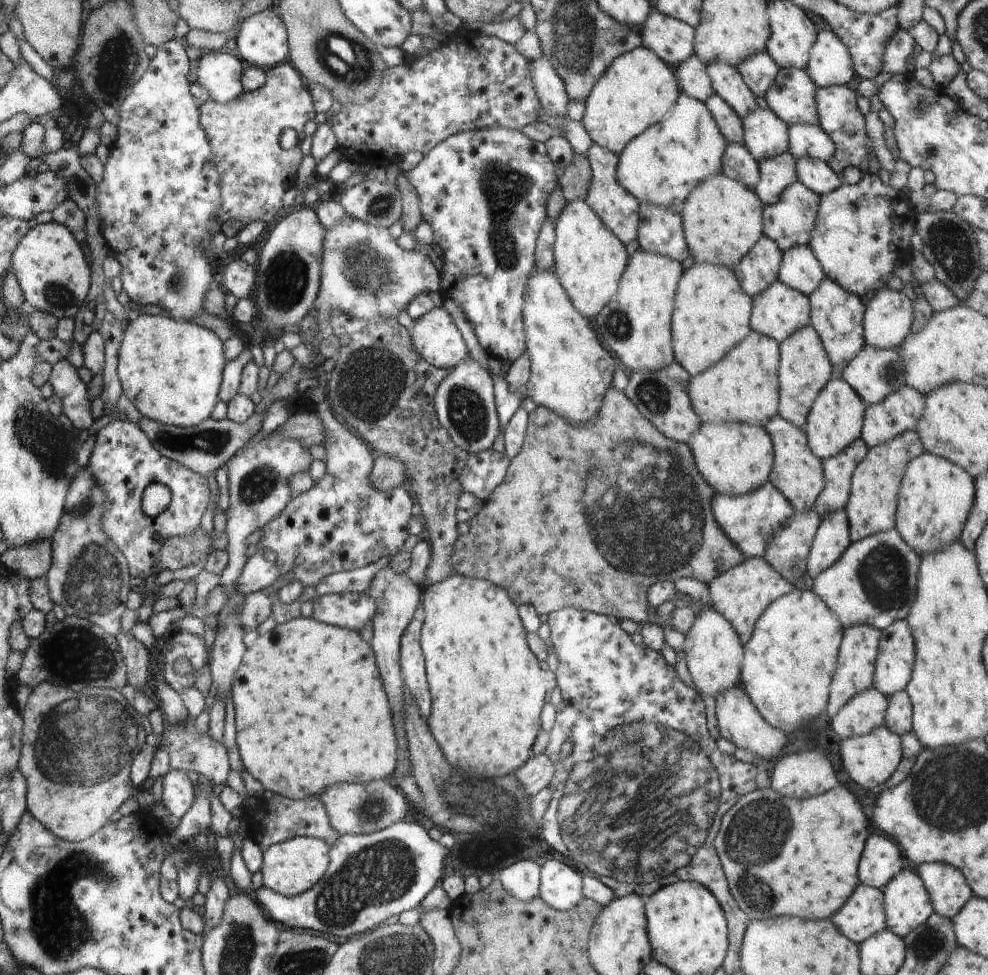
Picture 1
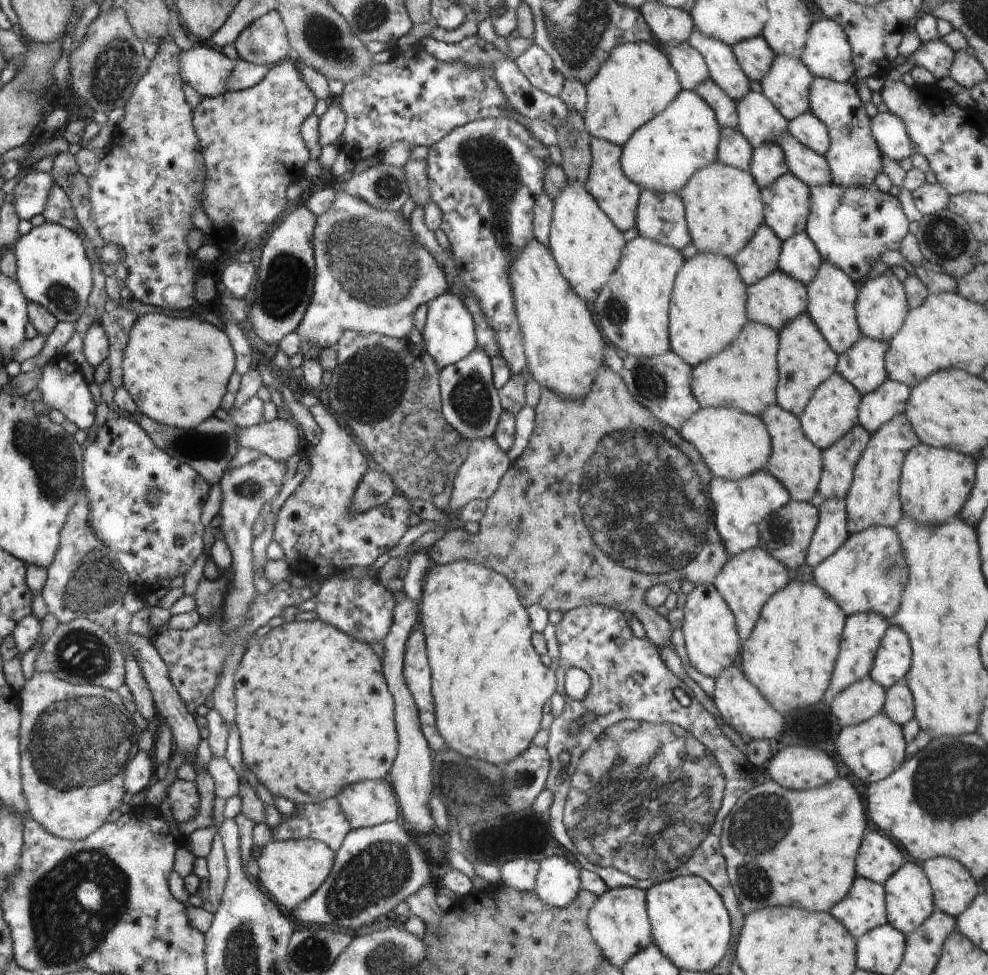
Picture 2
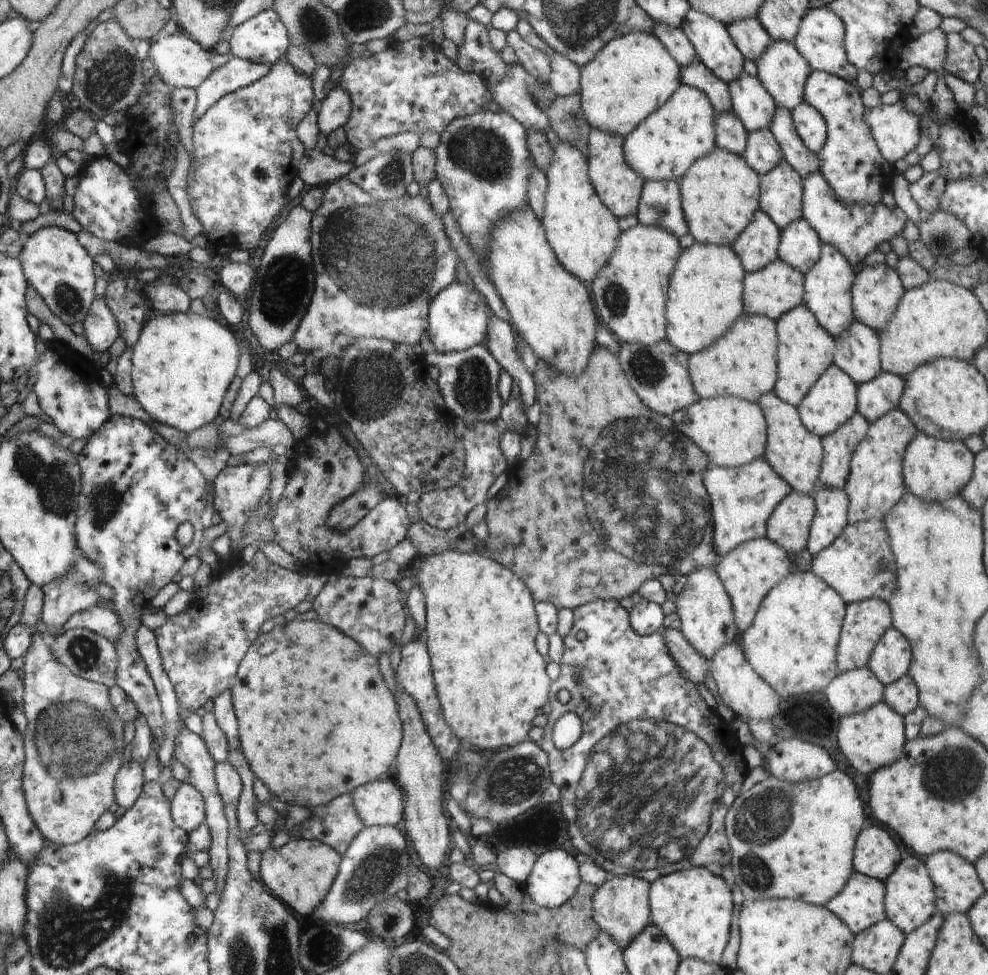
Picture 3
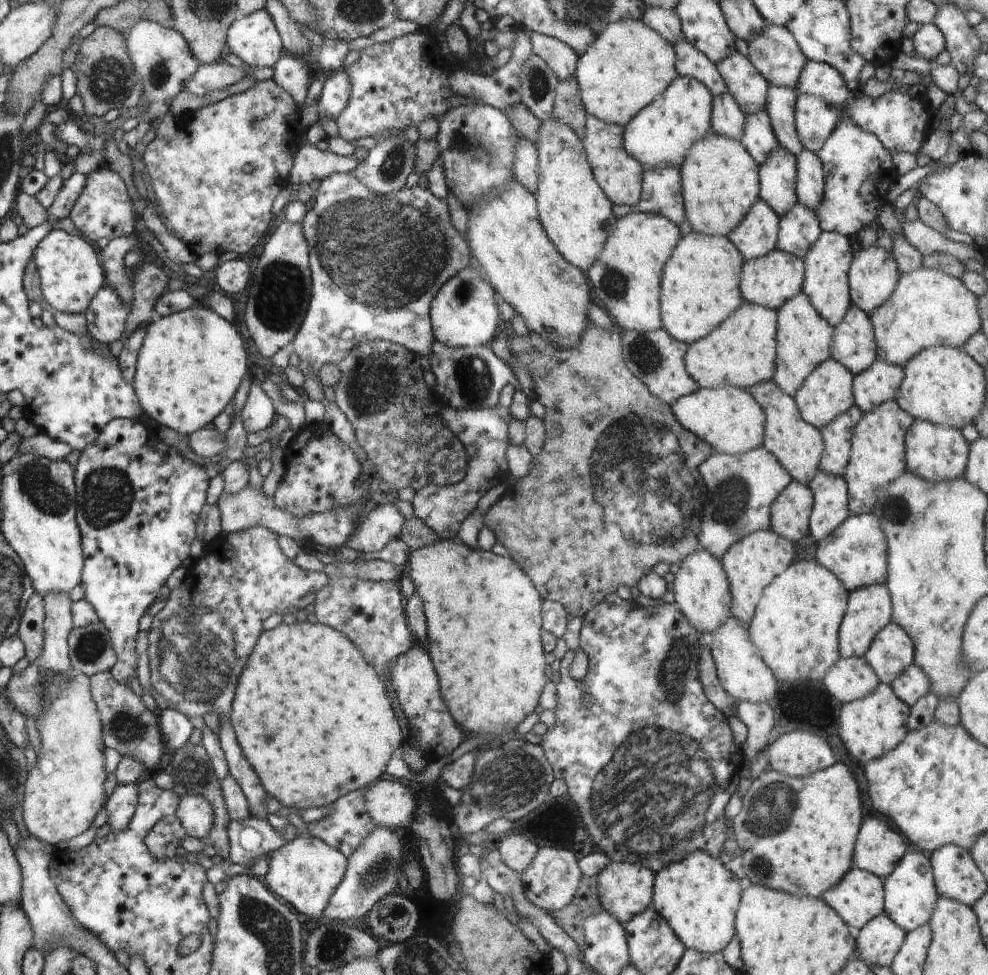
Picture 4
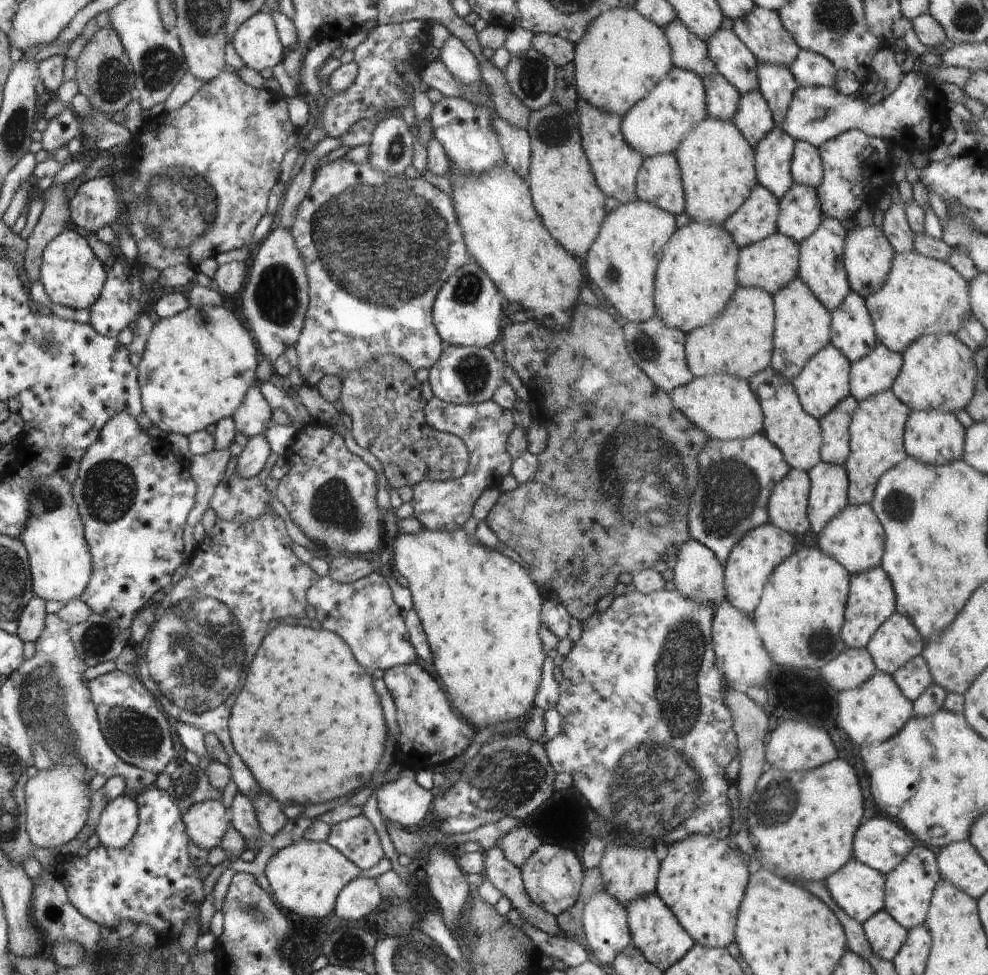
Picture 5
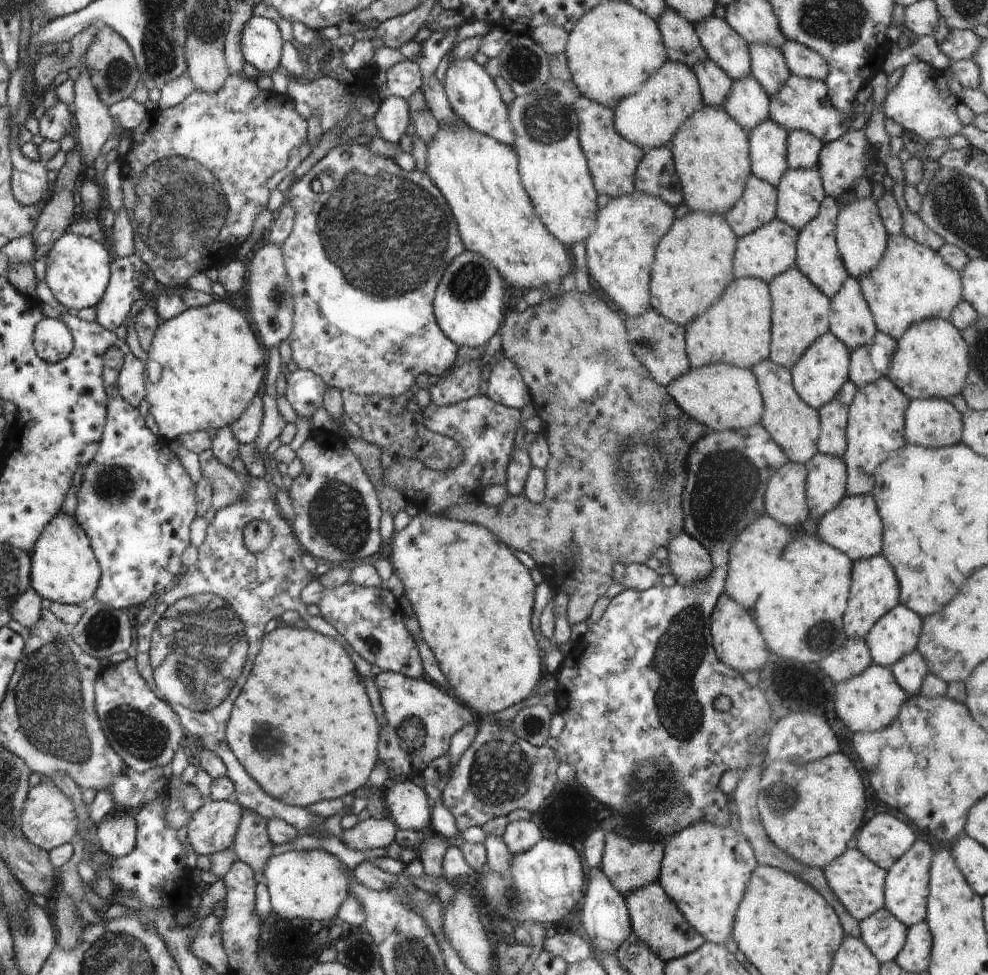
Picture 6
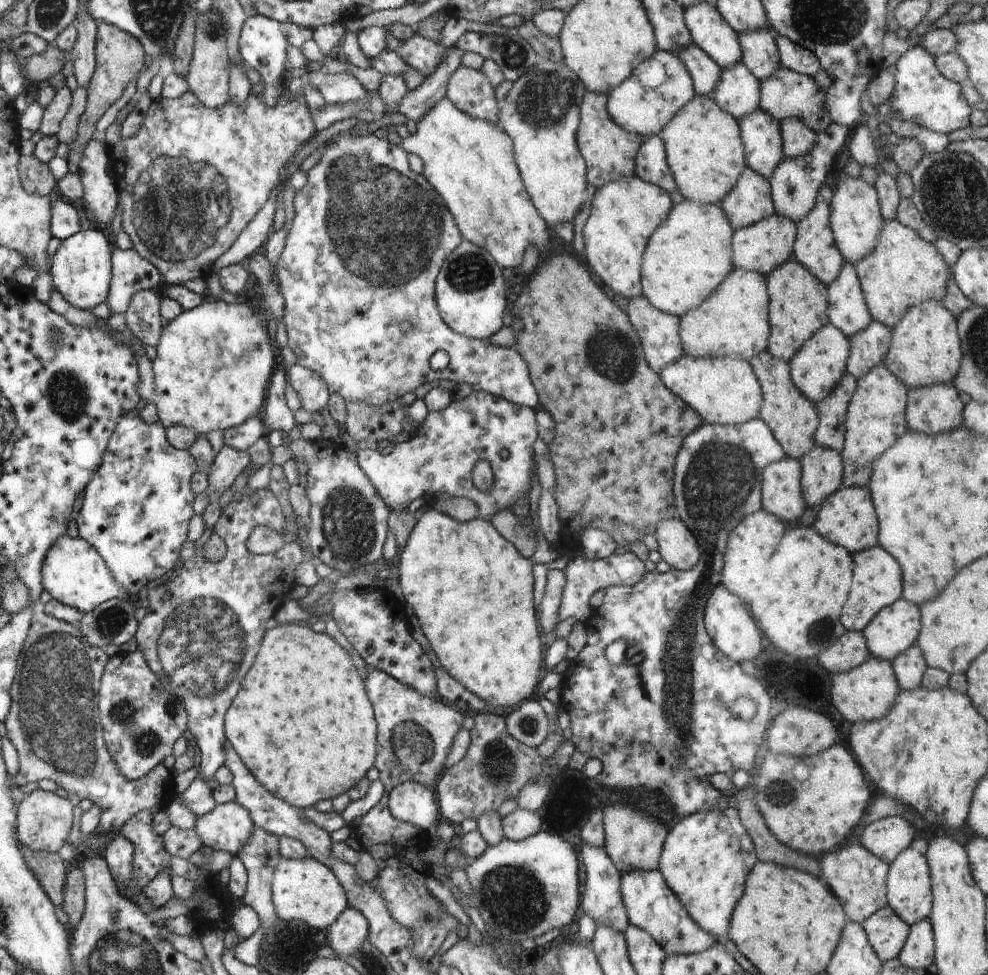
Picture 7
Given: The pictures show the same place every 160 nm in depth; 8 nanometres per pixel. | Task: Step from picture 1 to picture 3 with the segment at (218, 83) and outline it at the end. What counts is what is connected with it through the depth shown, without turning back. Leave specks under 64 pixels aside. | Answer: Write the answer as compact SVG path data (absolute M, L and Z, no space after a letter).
M164 32L156 40L150 40L150 45L148 58L154 62L156 75L160 75L173 88L197 89L231 57L231 54L222 56L215 51L204 50L195 40L178 32L173 35Z

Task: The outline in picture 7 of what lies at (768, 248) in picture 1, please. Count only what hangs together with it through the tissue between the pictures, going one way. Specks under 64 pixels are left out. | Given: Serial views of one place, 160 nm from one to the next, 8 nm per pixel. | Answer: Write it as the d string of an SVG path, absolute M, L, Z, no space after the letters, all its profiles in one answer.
M746 166L741 172L733 191L721 202L720 207L725 212L732 228L737 231L744 227L760 222L760 219L768 218L776 213L771 199L771 186L769 179L758 174L753 168Z

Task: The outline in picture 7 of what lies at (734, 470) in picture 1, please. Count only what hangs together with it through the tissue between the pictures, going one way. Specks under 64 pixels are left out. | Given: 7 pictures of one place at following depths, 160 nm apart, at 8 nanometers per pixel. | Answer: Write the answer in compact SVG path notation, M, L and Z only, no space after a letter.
M682 355L659 375L668 390L683 398L706 425L742 424L760 418L763 399L760 383L749 361L738 356L693 359Z

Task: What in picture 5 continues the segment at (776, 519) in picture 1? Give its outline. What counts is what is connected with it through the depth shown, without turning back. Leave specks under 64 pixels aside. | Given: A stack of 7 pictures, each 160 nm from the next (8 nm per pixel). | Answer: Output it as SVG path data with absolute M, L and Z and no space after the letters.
M764 434L731 441L709 439L697 456L697 485L689 504L688 526L691 538L712 550L722 567L734 545L751 530L769 522L767 506L773 486L791 469L782 452Z

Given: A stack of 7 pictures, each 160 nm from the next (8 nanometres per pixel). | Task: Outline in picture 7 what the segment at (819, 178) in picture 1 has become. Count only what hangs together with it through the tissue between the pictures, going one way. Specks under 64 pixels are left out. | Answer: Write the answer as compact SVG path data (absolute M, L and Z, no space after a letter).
M761 27L757 31L738 33L746 68L759 80L767 79L781 66L779 48L772 28Z

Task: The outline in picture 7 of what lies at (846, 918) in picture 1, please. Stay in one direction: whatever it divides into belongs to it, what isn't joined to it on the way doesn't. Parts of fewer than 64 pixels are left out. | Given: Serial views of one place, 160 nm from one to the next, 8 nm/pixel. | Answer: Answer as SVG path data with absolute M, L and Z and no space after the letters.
M847 843L827 852L820 860L823 877L828 889L837 897L851 921L862 924L877 910L887 904L887 874L889 864L873 855L862 845Z

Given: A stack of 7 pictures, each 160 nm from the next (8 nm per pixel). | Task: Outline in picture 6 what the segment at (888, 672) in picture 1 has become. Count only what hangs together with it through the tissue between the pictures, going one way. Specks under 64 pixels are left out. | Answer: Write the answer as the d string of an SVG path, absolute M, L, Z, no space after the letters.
M900 603L884 614L884 616L881 616L864 638L869 646L873 663L890 668L904 655L916 651L922 625L923 620L920 618L920 615Z

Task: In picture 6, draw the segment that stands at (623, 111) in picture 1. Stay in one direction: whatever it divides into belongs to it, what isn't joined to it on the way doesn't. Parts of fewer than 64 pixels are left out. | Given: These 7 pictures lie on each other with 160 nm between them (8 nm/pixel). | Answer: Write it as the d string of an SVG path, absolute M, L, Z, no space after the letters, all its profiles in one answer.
M608 1L595 6L577 20L569 32L565 55L572 75L571 80L579 94L614 110L617 103L636 94L647 78L650 78L667 60L667 52L656 21L632 3Z

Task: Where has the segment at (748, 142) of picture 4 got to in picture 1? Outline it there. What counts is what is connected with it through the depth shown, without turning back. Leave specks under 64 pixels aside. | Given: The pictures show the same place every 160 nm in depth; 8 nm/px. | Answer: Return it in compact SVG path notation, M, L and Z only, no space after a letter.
M789 152L761 160L758 166L760 180L754 191L764 206L776 204L784 189L798 181L795 171L795 158Z

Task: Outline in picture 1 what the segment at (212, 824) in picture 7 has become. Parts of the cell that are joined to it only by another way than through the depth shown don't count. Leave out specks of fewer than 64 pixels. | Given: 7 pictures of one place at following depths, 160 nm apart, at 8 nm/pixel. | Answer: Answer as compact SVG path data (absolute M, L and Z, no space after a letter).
M171 769L171 772L163 777L162 802L170 811L174 821L180 820L195 799L195 788L184 771Z

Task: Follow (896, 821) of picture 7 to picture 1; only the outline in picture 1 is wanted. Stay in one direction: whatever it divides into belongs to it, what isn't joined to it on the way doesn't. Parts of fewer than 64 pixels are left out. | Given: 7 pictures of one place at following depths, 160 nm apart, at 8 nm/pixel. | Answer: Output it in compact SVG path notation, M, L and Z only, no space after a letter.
M880 834L869 835L857 868L859 882L883 890L902 868L904 860L896 843Z

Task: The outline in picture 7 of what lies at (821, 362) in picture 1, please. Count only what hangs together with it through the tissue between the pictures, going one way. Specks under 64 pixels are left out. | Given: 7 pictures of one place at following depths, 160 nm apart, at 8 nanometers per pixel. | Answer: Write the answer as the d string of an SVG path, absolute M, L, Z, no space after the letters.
M794 259L788 260L774 272L766 276L769 294L769 346L768 350L774 358L781 358L789 363L802 345L819 329L829 323L827 288L810 271L806 270Z

